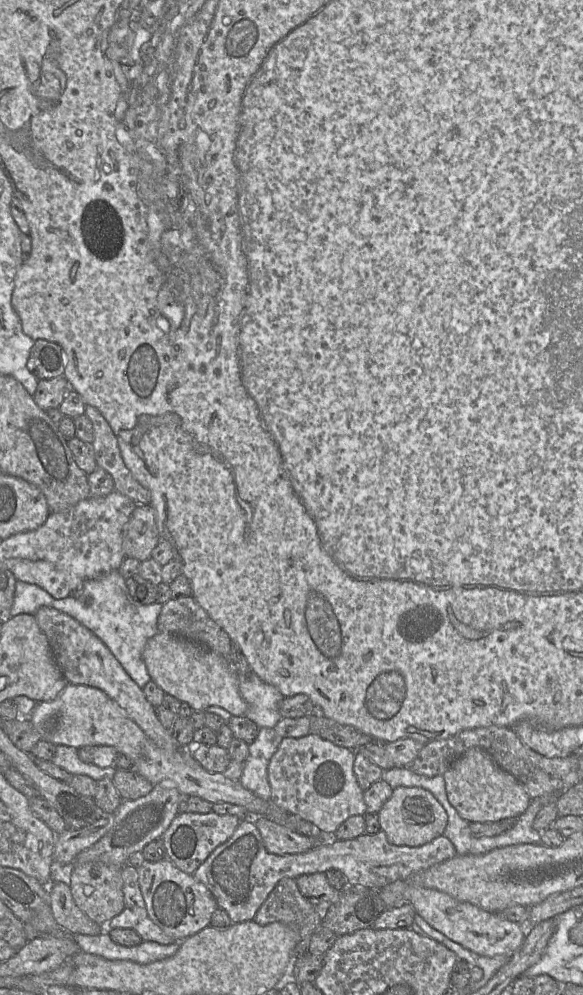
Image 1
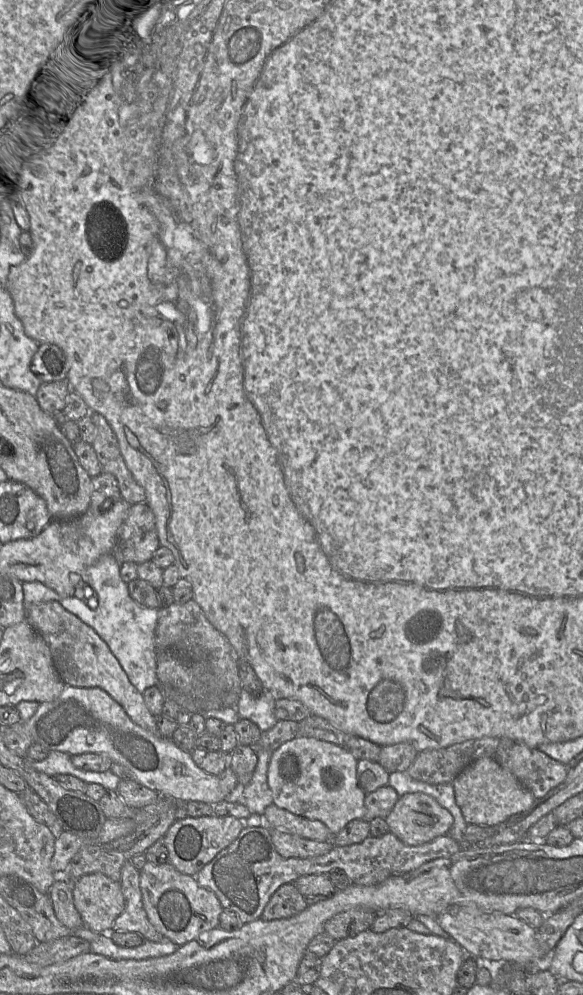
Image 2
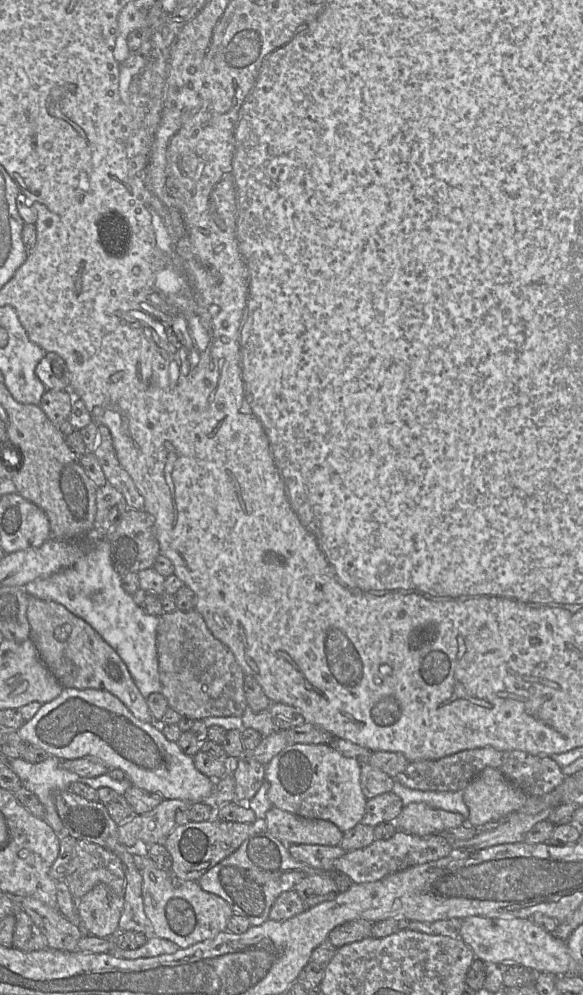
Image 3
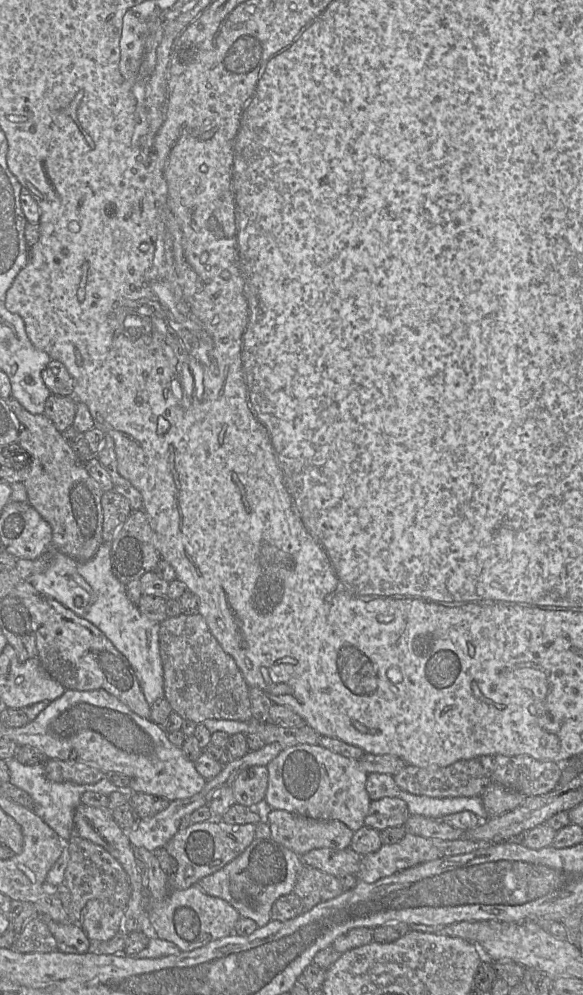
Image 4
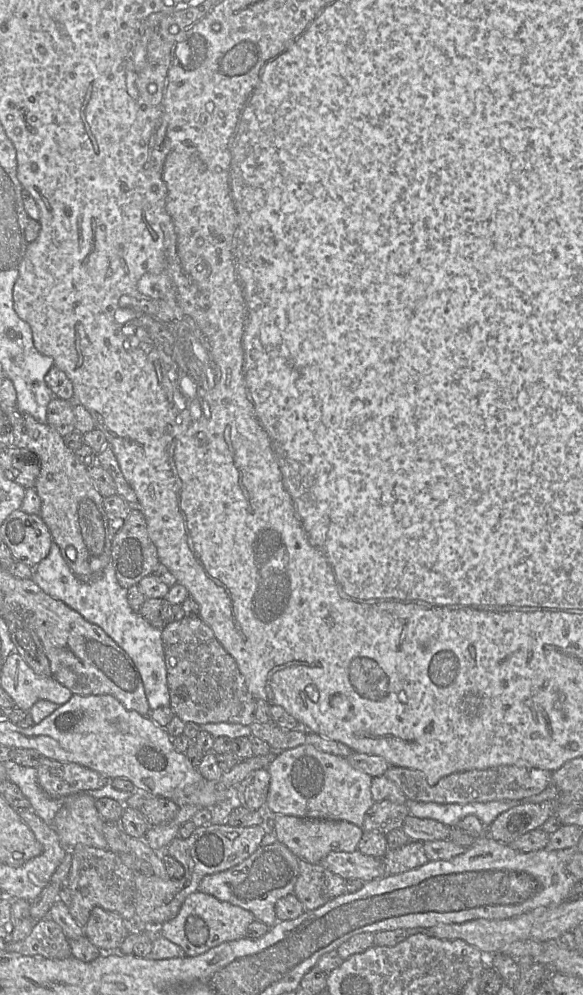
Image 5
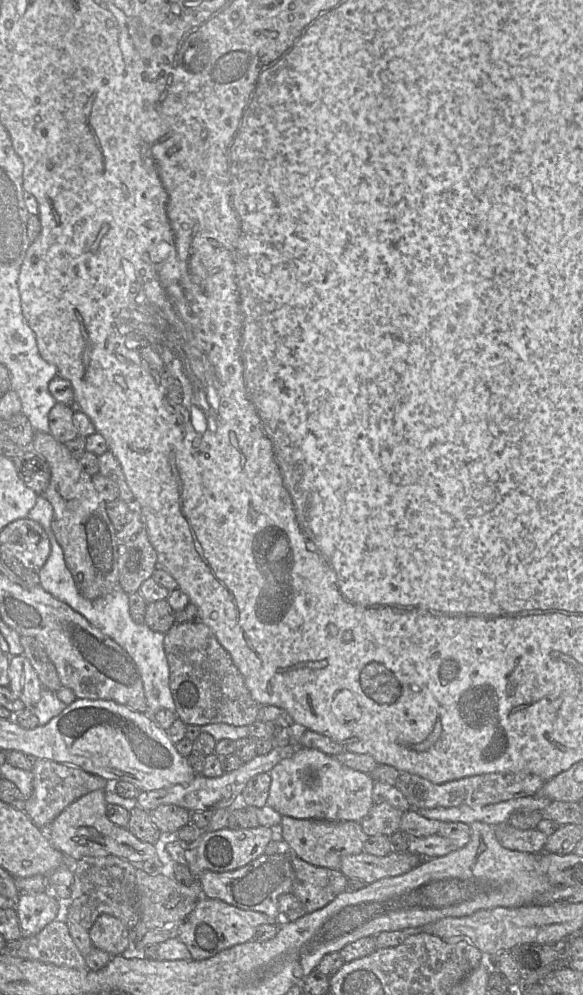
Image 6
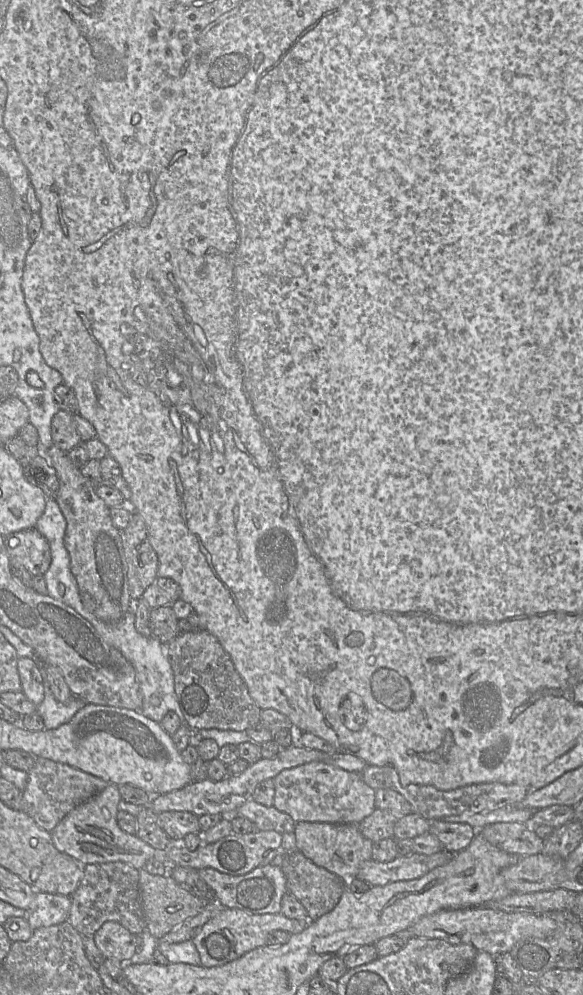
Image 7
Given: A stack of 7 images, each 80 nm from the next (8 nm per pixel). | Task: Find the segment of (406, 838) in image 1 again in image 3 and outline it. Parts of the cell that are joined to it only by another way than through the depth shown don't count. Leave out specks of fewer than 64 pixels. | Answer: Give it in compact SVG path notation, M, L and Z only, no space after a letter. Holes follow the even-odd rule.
M423 802L404 805L400 814L392 822L395 823L398 831L420 837L439 834L466 823L459 813L433 808Z

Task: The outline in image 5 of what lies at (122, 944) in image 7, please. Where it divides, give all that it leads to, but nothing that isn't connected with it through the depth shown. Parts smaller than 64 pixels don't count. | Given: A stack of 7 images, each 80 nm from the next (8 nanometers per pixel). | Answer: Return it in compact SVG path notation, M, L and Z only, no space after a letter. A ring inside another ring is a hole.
M94 907L84 929L84 935L102 952L119 951L128 935L128 923L119 914Z

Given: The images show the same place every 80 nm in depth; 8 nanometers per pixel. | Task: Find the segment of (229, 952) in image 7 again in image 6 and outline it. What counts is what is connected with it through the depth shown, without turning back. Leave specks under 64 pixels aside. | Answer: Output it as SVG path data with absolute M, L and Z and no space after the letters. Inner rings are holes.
M202 896L187 918L176 925L176 936L186 945L193 960L205 960L225 949L254 940L255 931L262 924L277 924L277 919Z

